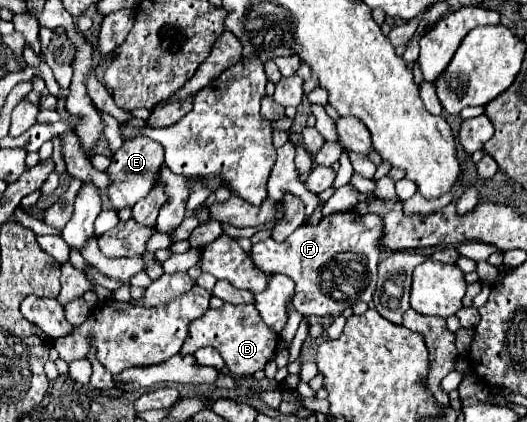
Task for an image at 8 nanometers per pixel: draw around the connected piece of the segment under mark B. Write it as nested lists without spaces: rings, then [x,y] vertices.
[[[224,303],[220,309],[208,309],[200,319],[194,319],[188,325],[188,337],[180,349],[180,355],[184,357],[188,353],[196,353],[200,347],[214,347],[222,355],[224,365],[230,369],[230,373],[254,375],[256,371],[266,367],[274,351],[278,349],[278,343],[278,333],[266,327],[262,319],[256,319],[256,307]]]

